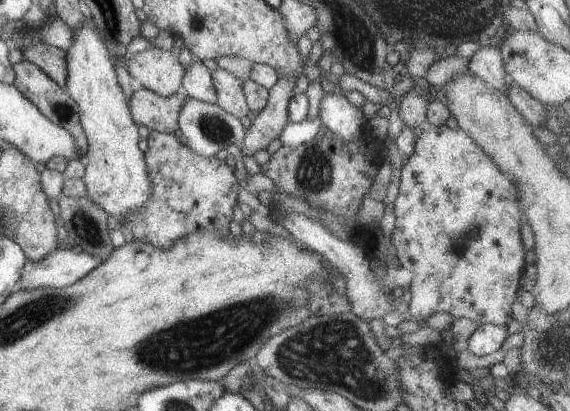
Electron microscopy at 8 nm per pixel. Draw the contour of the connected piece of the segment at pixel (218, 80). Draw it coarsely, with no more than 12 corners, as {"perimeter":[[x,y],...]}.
{"perimeter":[[218,66],[212,71],[218,104],[238,119],[249,108],[243,80]]}

